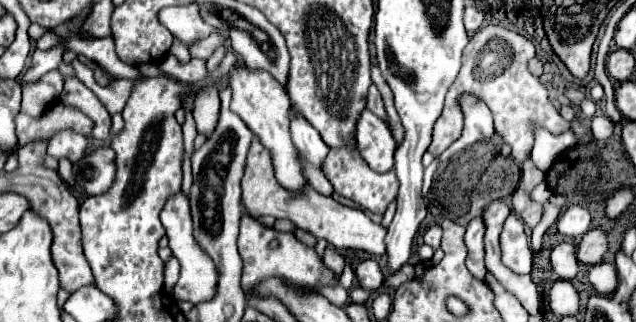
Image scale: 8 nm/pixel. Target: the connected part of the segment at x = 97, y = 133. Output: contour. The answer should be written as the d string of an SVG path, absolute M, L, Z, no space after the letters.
M66 78L64 92L60 98L64 100L64 104L74 104L76 108L82 108L82 112L86 112L86 116L90 116L94 120L92 138L96 138L96 140L110 138L110 114L108 114L108 110L78 78Z

